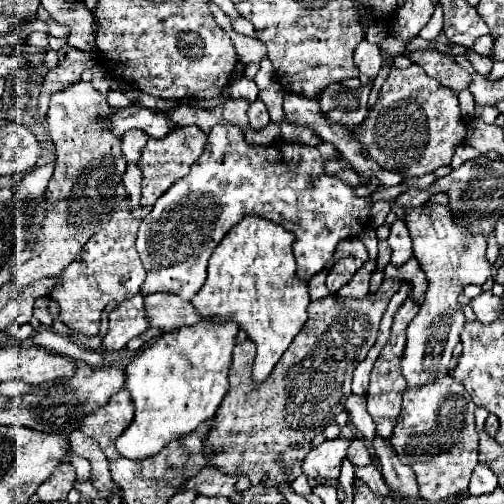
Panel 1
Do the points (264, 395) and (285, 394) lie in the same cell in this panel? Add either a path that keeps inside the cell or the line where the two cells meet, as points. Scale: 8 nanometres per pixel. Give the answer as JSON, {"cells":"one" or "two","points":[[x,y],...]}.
{"cells":"one","points":[[275,389]]}

